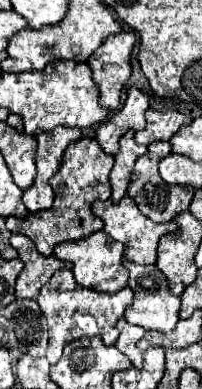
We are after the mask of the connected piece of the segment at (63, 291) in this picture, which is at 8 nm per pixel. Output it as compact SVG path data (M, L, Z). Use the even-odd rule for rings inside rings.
M62 268L54 274L54 278L50 278L50 282L46 286L42 286L36 302L40 304L40 308L48 320L50 340L48 340L46 358L50 364L54 364L62 356L64 346L82 338L82 336L88 336L88 338L100 336L104 344L114 344L120 334L116 330L116 320L132 304L132 290L126 286L114 294L108 294L108 292L82 288L82 286L78 286L74 274L68 268Z

